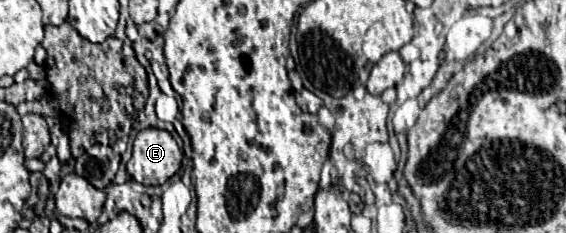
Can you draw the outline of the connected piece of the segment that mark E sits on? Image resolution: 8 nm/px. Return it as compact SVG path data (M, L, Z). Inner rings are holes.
M144 129L134 139L132 159L126 169L142 185L164 185L180 169L183 157L182 149L168 131Z

